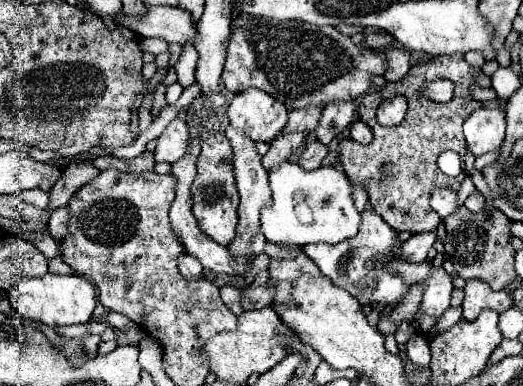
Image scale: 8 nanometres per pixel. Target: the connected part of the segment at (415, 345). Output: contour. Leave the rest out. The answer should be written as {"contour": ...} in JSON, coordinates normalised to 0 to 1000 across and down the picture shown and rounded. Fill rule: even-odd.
{"contour":[[[793,865],[782,886],[778,886],[778,922],[786,927],[786,938],[801,953],[820,953],[820,891],[809,881],[809,870]]]}

